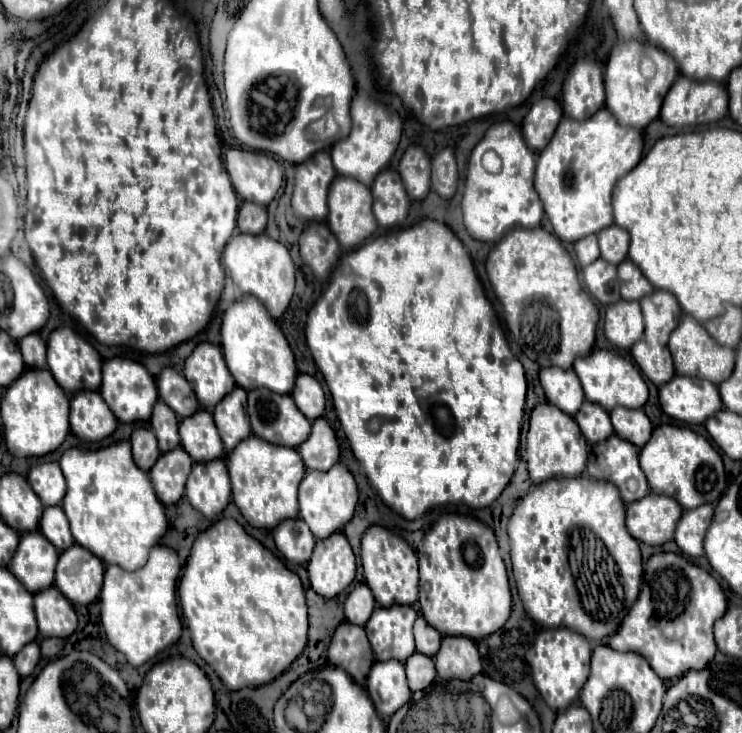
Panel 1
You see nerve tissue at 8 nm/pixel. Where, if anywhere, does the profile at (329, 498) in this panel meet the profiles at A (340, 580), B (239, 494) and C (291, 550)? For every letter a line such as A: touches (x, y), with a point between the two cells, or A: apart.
A: touches (329, 535)
B: touches (297, 493)
C: touches (308, 526)

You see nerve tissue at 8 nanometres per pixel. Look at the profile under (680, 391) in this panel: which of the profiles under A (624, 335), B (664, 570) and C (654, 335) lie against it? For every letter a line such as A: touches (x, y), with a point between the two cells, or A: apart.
A: apart
B: apart
C: apart

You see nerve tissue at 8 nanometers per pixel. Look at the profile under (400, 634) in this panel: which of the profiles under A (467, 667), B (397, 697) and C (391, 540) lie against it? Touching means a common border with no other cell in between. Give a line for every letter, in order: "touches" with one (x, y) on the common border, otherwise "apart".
A: apart
B: touches (391, 659)
C: touches (394, 603)

